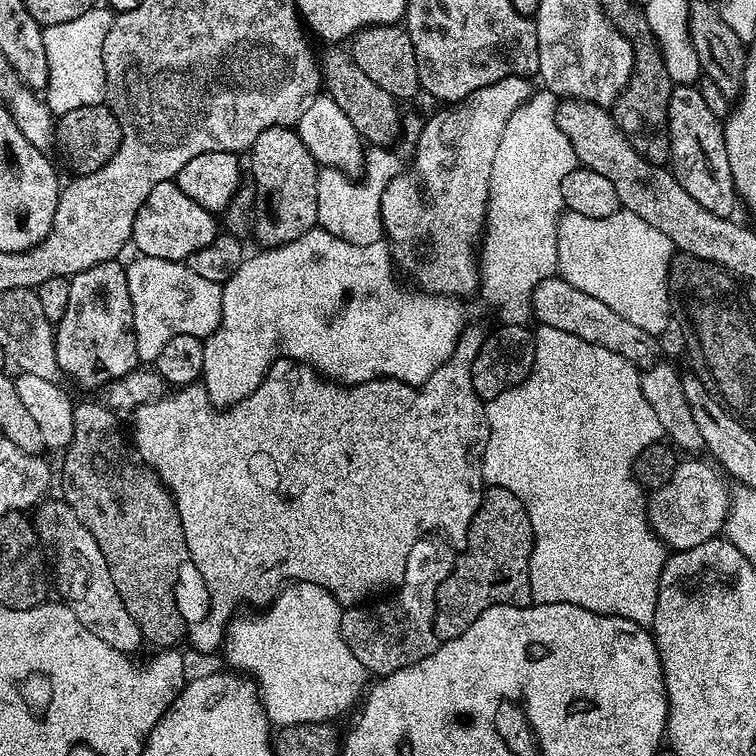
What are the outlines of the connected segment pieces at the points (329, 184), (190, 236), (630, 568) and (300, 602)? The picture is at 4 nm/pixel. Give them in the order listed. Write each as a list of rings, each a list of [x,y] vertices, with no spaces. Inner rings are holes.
[[[376,146],[367,153],[366,163],[359,178],[337,168],[320,168],[318,174],[317,225],[342,238],[342,242],[354,242],[354,246],[370,246],[384,236],[384,224],[380,221],[380,203],[384,188],[401,171],[400,160],[387,147]]]
[[[173,181],[158,182],[154,190],[150,190],[146,202],[142,202],[142,210],[138,210],[138,218],[134,218],[134,230],[131,243],[136,244],[136,252],[150,258],[163,260],[187,261],[190,254],[202,250],[202,246],[210,246],[218,235],[218,220],[213,213],[198,206],[194,198],[186,198],[182,190]]]
[[[540,326],[535,329],[534,335],[536,357],[531,375],[526,377],[517,388],[506,390],[506,394],[498,394],[490,402],[492,413],[488,422],[488,441],[482,458],[485,485],[510,490],[526,506],[533,535],[528,569],[530,570],[530,590],[535,603],[573,604],[603,616],[621,616],[627,620],[633,620],[635,624],[651,625],[658,602],[658,582],[664,569],[666,545],[652,531],[652,526],[648,522],[646,492],[632,474],[632,463],[638,458],[638,454],[642,454],[642,450],[646,450],[646,446],[657,443],[661,439],[658,414],[650,410],[650,402],[646,402],[646,394],[642,394],[637,365],[631,364],[621,352],[606,350],[594,342],[586,342],[574,334],[566,334],[566,330],[557,328]]]
[[[293,582],[267,605],[266,611],[257,611],[260,612],[257,616],[237,615],[229,624],[222,645],[223,651],[228,651],[229,662],[233,664],[229,665],[237,673],[254,677],[264,712],[273,725],[327,724],[335,721],[335,716],[350,711],[352,707],[355,709],[361,703],[366,692],[366,673],[362,662],[350,654],[350,646],[346,646],[342,638],[341,611],[341,605],[335,603],[331,594],[322,586]]]

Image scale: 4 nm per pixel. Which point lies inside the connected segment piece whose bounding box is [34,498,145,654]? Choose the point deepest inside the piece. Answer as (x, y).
(83, 577)

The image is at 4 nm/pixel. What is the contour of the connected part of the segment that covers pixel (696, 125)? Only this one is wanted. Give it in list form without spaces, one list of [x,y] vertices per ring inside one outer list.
[[[677,84],[670,94],[668,107],[668,137],[672,143],[670,171],[676,181],[710,214],[731,217],[738,205],[736,187],[730,174],[730,158],[726,158],[724,125],[710,112],[699,87]]]

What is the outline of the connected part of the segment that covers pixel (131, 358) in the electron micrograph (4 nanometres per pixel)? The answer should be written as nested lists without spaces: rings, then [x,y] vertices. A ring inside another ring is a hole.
[[[119,259],[82,270],[68,280],[70,302],[55,325],[56,353],[61,371],[84,388],[103,389],[105,384],[135,372],[140,355],[136,345],[134,314],[130,302],[128,269]]]

